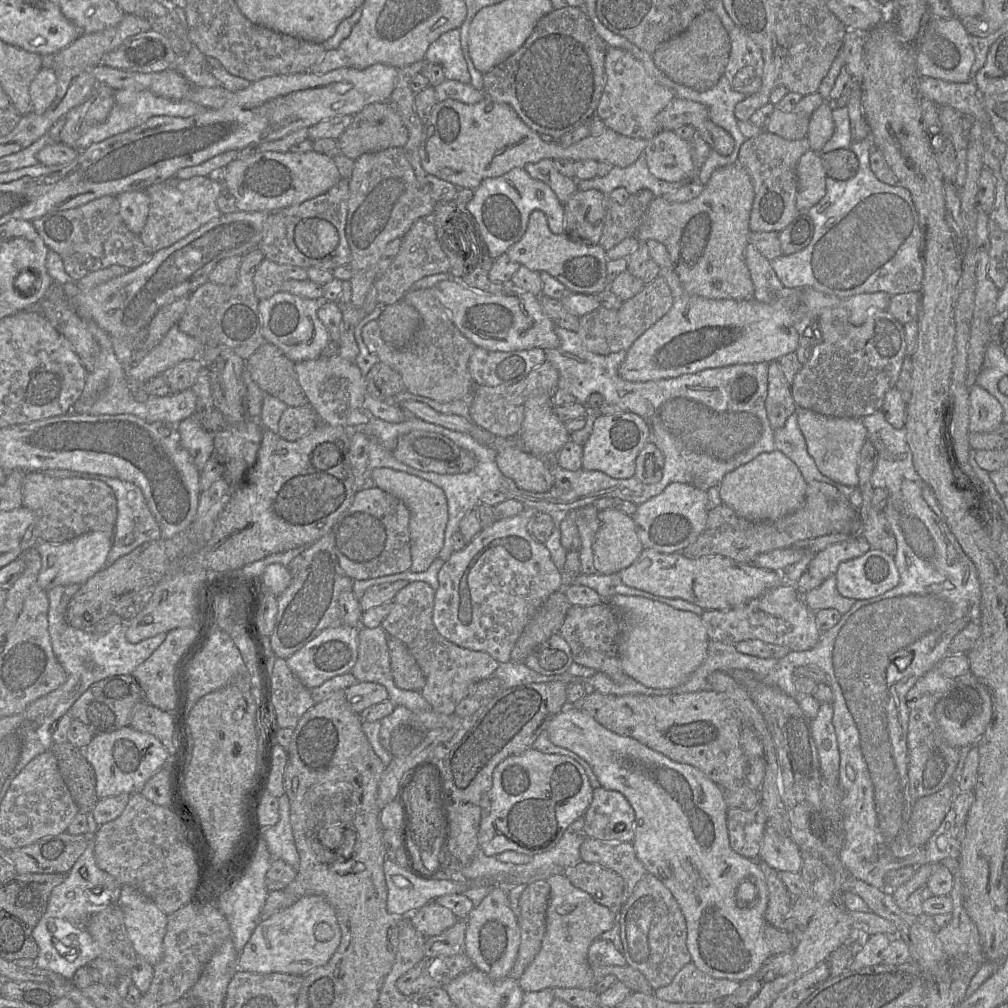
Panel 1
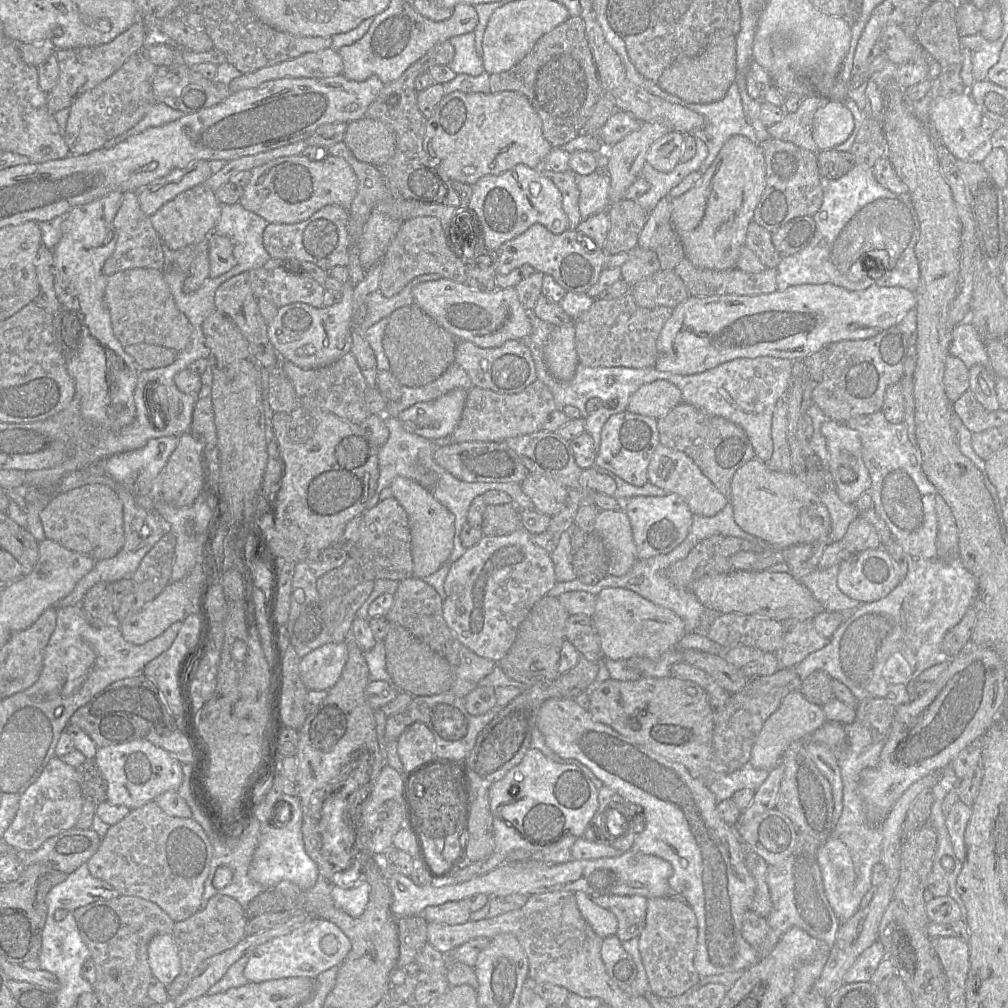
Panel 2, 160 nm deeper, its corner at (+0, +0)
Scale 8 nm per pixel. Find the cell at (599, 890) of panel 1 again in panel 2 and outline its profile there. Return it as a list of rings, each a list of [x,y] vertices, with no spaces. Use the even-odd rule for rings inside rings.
[[[640,895],[590,896],[599,906],[611,911],[617,918],[617,937],[627,941],[641,934],[646,922],[647,898]]]

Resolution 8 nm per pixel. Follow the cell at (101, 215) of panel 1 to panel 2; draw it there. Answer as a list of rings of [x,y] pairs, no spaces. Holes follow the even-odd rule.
[[[137,192],[123,193],[121,206],[119,207],[113,225],[117,233],[115,250],[104,262],[102,272],[106,276],[132,268],[151,268],[164,271],[165,259],[162,249],[162,240],[153,227],[150,217],[141,210]]]

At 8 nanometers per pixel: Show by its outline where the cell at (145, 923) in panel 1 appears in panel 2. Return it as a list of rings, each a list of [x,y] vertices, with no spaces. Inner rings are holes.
[[[158,934],[148,945],[148,963],[151,972],[164,986],[179,974],[180,958],[172,934]]]

